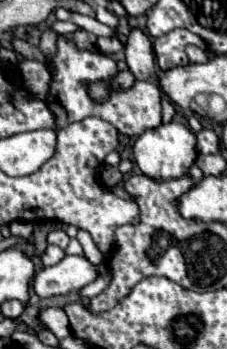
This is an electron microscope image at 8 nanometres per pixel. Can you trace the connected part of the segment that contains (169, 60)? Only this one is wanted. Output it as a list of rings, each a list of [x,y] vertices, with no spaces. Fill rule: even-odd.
[[[174,29],[168,35],[162,35],[162,37],[154,39],[152,47],[154,47],[154,55],[156,55],[156,65],[162,71],[168,71],[172,67],[186,67],[186,65],[190,65],[186,53],[184,53],[184,47],[188,43],[194,43],[200,49],[208,51],[208,43],[202,37],[190,33],[188,29]]]

